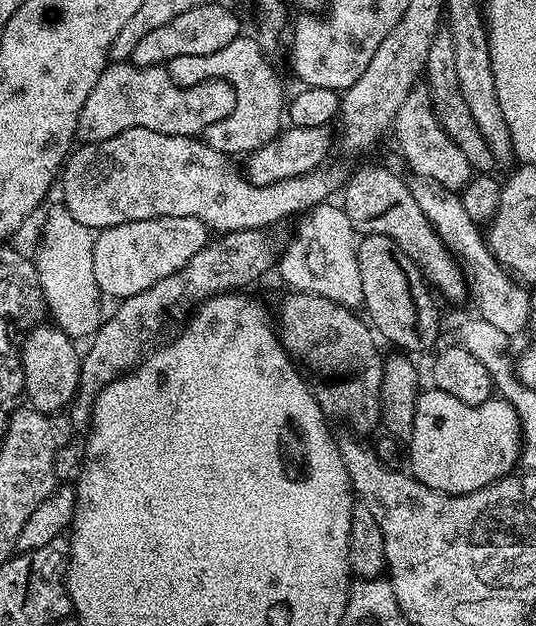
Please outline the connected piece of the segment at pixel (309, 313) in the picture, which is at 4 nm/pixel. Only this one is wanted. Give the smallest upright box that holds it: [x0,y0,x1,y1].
[277,293,385,437]

